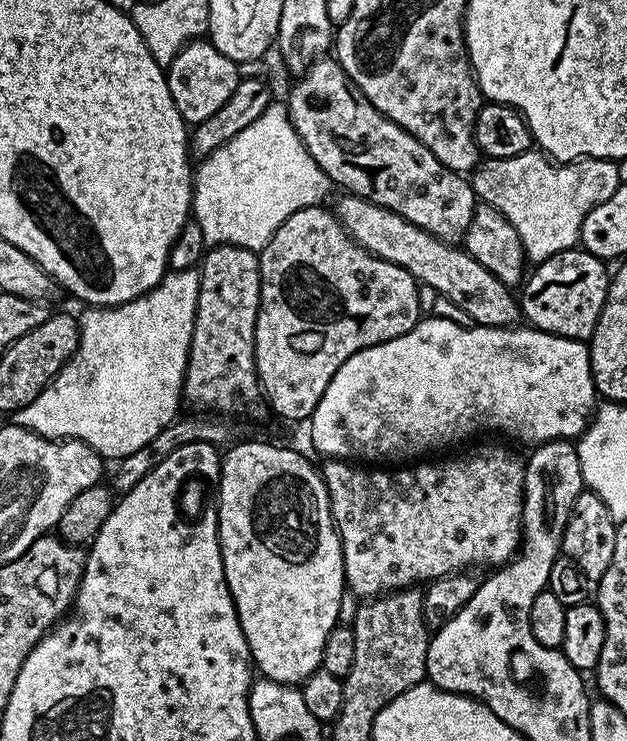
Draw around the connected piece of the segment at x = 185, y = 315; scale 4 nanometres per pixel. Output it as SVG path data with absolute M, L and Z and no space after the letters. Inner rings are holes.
M191 268L190 270L182 270L181 272L169 271L164 277L158 282L158 286L154 286L146 294L142 294L138 298L134 298L130 302L125 304L114 304L111 306L88 306L83 310L84 313L79 313L78 323L80 326L80 345L78 350L73 354L69 360L66 362L66 366L62 366L62 370L55 378L48 384L47 388L42 390L42 394L38 394L38 398L34 398L34 402L30 402L30 406L22 406L22 410L18 410L14 413L15 423L20 424L23 428L29 428L32 432L37 432L40 436L46 437L47 440L81 440L84 444L89 444L94 451L96 451L102 458L107 458L112 462L119 462L124 459L125 456L134 454L138 450L142 450L142 446L146 446L146 442L150 442L156 435L166 427L167 424L172 423L173 420L177 419L178 413L176 412L182 405L182 393L184 390L184 372L188 368L188 351L190 350L190 342L192 341L192 335L194 334L194 318L196 317L196 303L198 302L198 290L200 289L200 274L196 268Z

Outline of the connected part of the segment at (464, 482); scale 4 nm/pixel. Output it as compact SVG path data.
M488 448L485 452L476 452L473 456L456 456L453 460L436 460L433 464L416 464L413 468L400 468L397 472L376 472L371 476L367 467L356 462L328 458L323 461L322 475L328 491L328 501L332 511L332 520L336 524L336 533L340 536L342 562L344 563L344 582L347 591L357 598L375 598L386 592L397 592L399 588L419 585L419 580L431 582L441 576L454 576L463 573L471 564L492 564L503 566L516 555L522 539L520 519L524 505L524 465L508 448Z

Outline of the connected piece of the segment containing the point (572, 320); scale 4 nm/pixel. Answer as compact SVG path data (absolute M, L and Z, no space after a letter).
M577 246L541 260L533 268L523 281L524 293L518 296L523 319L542 332L591 341L602 306L608 300L610 272L604 269L605 261Z

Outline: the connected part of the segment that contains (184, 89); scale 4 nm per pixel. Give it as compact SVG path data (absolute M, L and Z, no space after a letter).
M189 40L166 68L174 106L178 106L178 114L182 114L185 125L201 124L203 120L210 118L210 114L214 114L214 110L220 109L226 98L230 98L230 94L234 94L234 90L240 85L242 73L239 71L241 69L236 61L226 58L226 54L215 48L211 40Z

